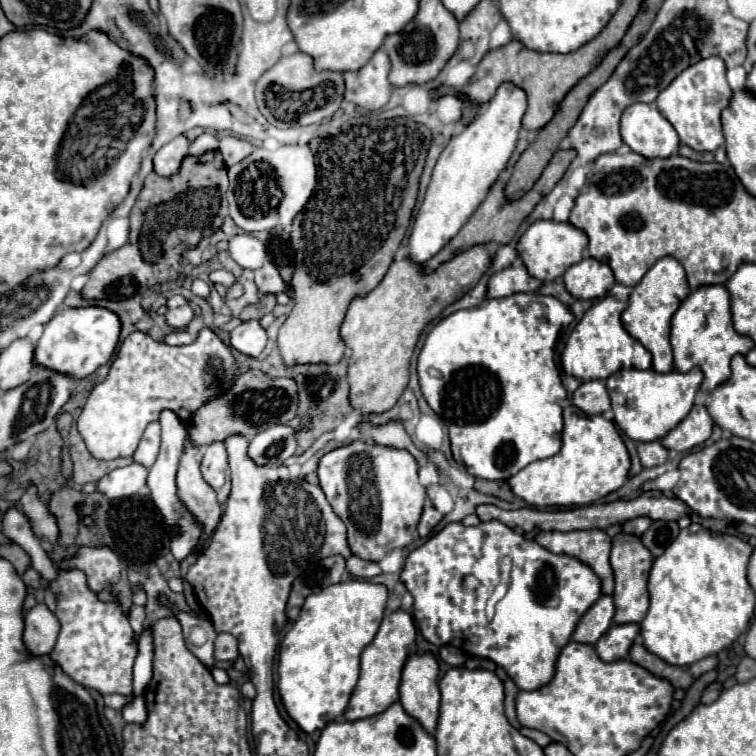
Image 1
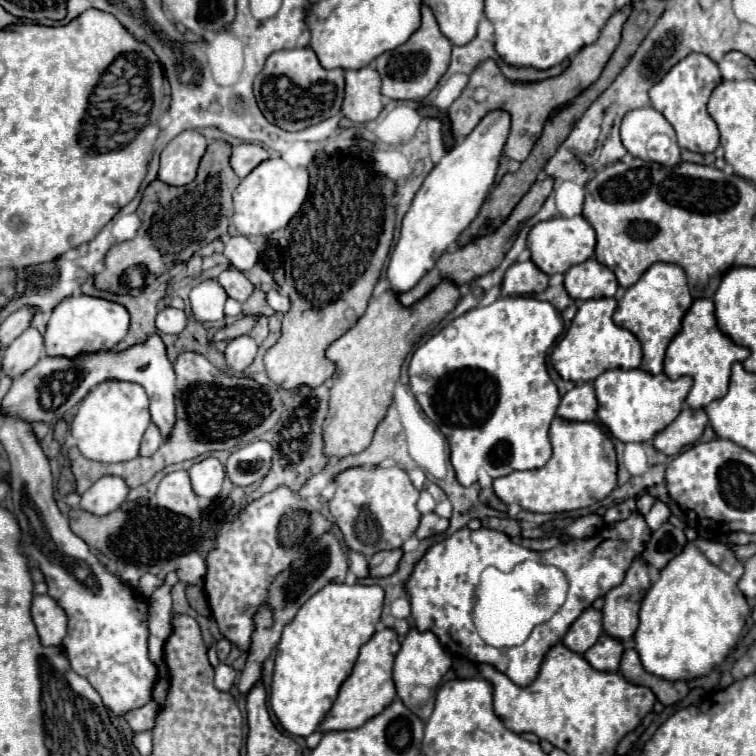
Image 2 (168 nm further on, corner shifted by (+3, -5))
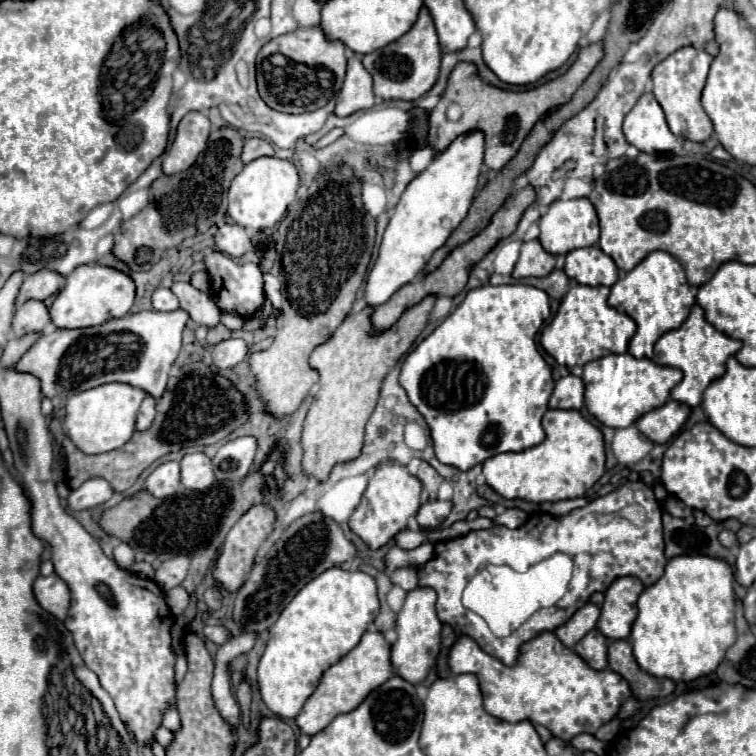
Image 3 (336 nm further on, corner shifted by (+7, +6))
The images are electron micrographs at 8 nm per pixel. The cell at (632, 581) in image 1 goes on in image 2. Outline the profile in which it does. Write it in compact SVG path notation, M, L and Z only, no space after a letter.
M635 558L625 574L625 580L605 594L603 630L609 636L621 642L633 638L637 630L639 604L649 584L651 584L651 578L647 572L647 564L641 558Z

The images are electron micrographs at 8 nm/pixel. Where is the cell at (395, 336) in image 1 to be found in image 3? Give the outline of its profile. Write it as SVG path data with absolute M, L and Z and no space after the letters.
M425 297L421 303L407 309L401 319L381 335L369 333L371 313L365 313L363 309L351 319L345 319L333 337L311 353L309 365L319 373L319 383L301 433L303 473L307 477L315 477L323 483L337 463L347 463L361 455L365 423L377 405L381 383L425 329L433 305L435 297Z

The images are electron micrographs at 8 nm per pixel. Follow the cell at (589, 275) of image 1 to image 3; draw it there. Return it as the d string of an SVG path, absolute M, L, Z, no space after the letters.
M599 247L575 249L565 259L565 273L569 279L581 285L607 285L611 287L619 279L615 261Z

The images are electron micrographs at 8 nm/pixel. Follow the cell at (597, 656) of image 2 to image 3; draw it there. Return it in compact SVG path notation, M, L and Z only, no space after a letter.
M591 629L573 649L591 669L605 669L607 667L607 639L601 635L599 629Z

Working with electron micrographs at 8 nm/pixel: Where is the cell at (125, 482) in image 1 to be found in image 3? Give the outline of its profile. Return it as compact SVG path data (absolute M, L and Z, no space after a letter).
M95 477L85 481L79 489L71 491L71 495L67 497L67 505L71 511L83 511L83 509L91 509L105 503L111 495L113 495L111 485L105 479Z

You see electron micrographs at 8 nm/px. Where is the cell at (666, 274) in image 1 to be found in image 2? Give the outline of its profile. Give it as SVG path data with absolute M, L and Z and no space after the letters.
M657 262L653 264L637 284L633 284L623 300L617 306L617 312L613 314L613 322L621 328L627 328L637 336L637 340L643 346L643 364L641 368L649 374L661 374L663 372L663 360L665 360L665 350L671 338L679 332L681 328L681 318L685 312L691 308L691 294L687 288L687 278L681 266L677 264L667 264L667 262Z

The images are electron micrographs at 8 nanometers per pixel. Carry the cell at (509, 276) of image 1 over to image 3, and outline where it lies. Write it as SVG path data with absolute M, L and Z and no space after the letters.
M539 239L533 241L525 241L521 243L521 255L519 261L515 265L513 277L521 279L521 277L545 277L555 269L557 257L547 253L543 249L543 245L539 243Z

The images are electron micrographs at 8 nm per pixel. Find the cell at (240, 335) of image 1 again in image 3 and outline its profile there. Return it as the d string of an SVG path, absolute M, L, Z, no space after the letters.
M225 339L213 347L213 365L217 369L233 369L247 357L247 345L243 339Z

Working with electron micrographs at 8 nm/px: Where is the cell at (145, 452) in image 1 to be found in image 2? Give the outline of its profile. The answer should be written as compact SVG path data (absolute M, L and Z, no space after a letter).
M149 424L143 440L141 440L141 450L139 450L139 456L143 458L149 458L153 456L161 446L161 434L159 434L159 428L155 424Z

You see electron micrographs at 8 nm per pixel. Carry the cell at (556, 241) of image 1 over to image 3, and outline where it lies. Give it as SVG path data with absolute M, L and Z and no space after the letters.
M585 197L581 199L557 199L553 201L553 205L549 205L547 213L541 217L539 221L541 227L541 235L539 241L545 247L545 251L553 253L553 255L565 255L573 249L579 247L591 247L599 241L599 219L597 219L597 211L593 207L593 203Z

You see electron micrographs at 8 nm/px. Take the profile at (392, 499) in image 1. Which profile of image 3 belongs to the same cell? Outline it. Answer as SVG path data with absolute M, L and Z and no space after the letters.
M381 463L373 477L369 479L369 485L363 493L361 505L355 509L355 513L349 519L349 527L371 547L371 549L381 549L389 545L389 541L407 527L407 519L415 515L421 507L419 495L421 495L421 481L413 477L407 467L403 465L389 465Z

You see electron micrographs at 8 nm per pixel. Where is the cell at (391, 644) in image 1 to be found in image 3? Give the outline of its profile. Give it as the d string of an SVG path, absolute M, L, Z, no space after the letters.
M367 631L357 647L353 647L345 657L341 657L323 673L313 695L305 701L301 713L295 717L297 727L301 729L301 733L309 737L317 735L333 721L333 717L353 711L373 689L377 689L377 685L383 685L389 677L391 677L389 643L379 631Z

